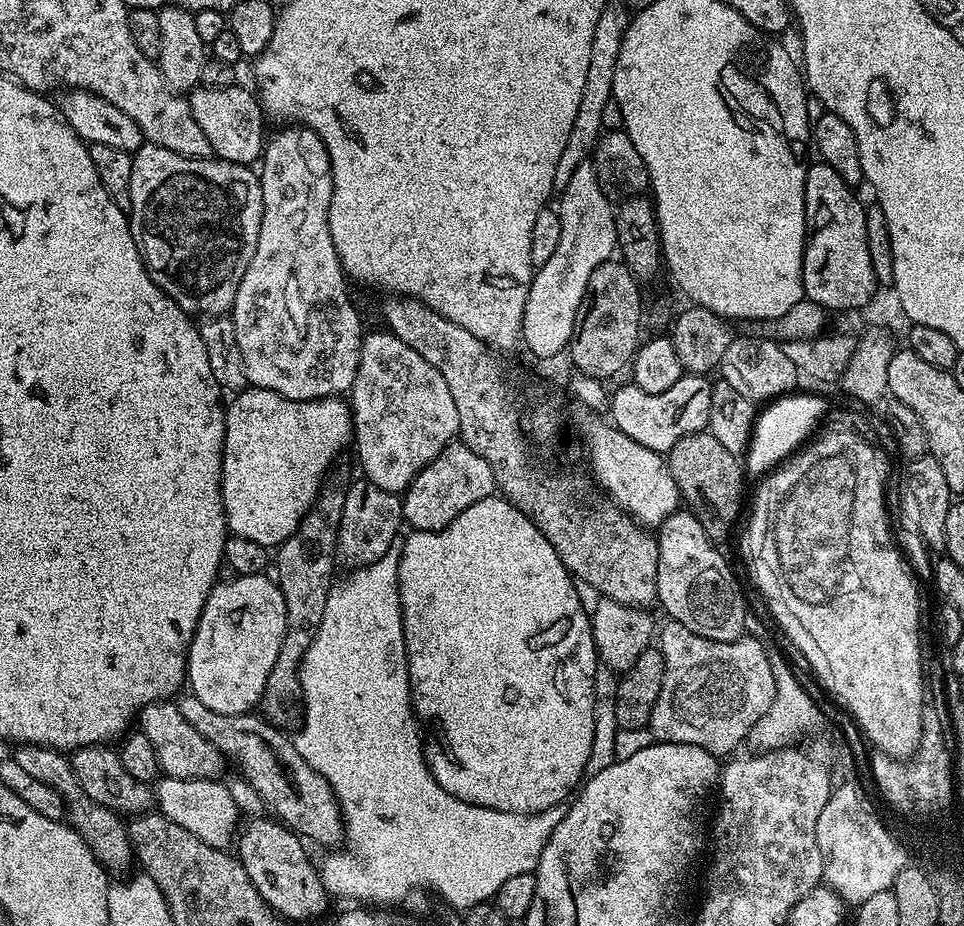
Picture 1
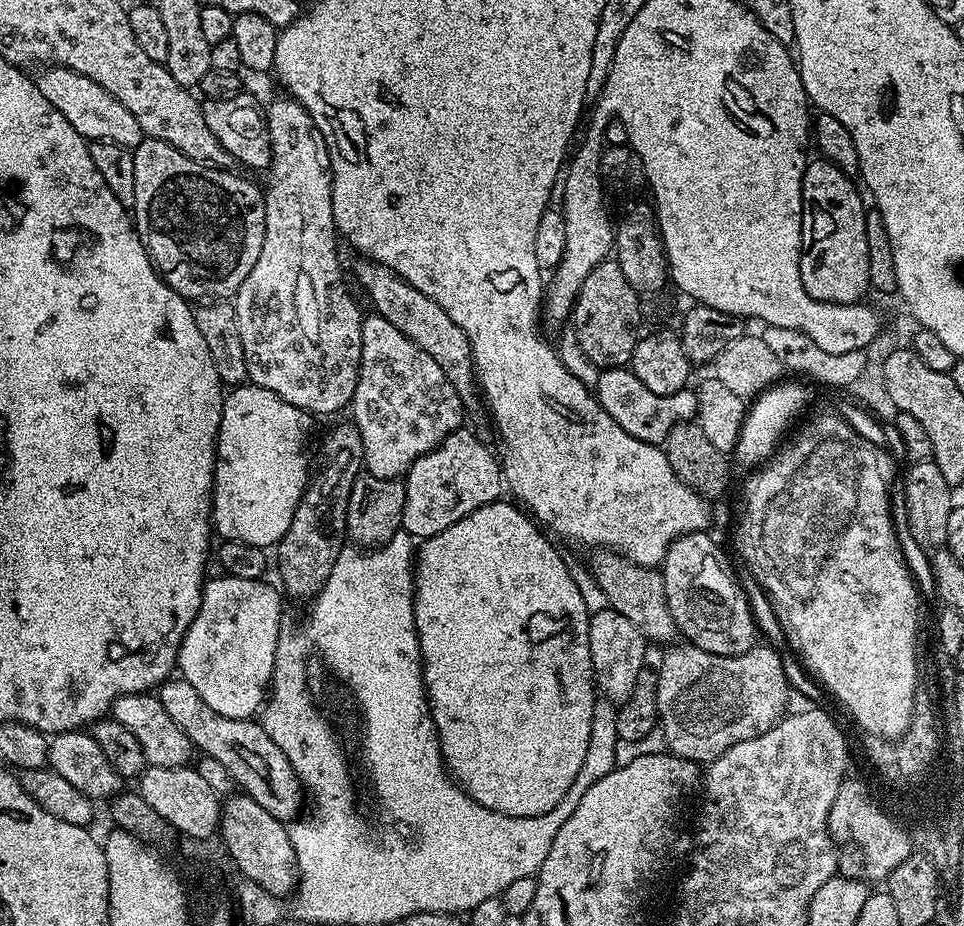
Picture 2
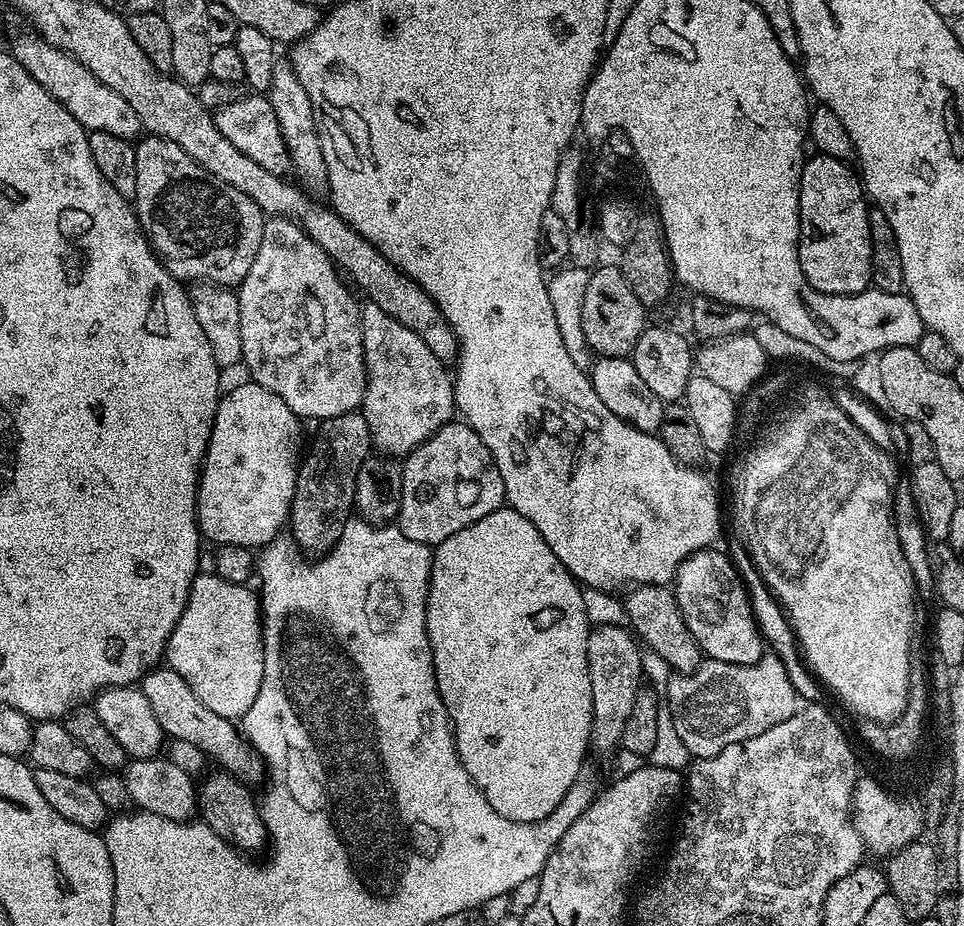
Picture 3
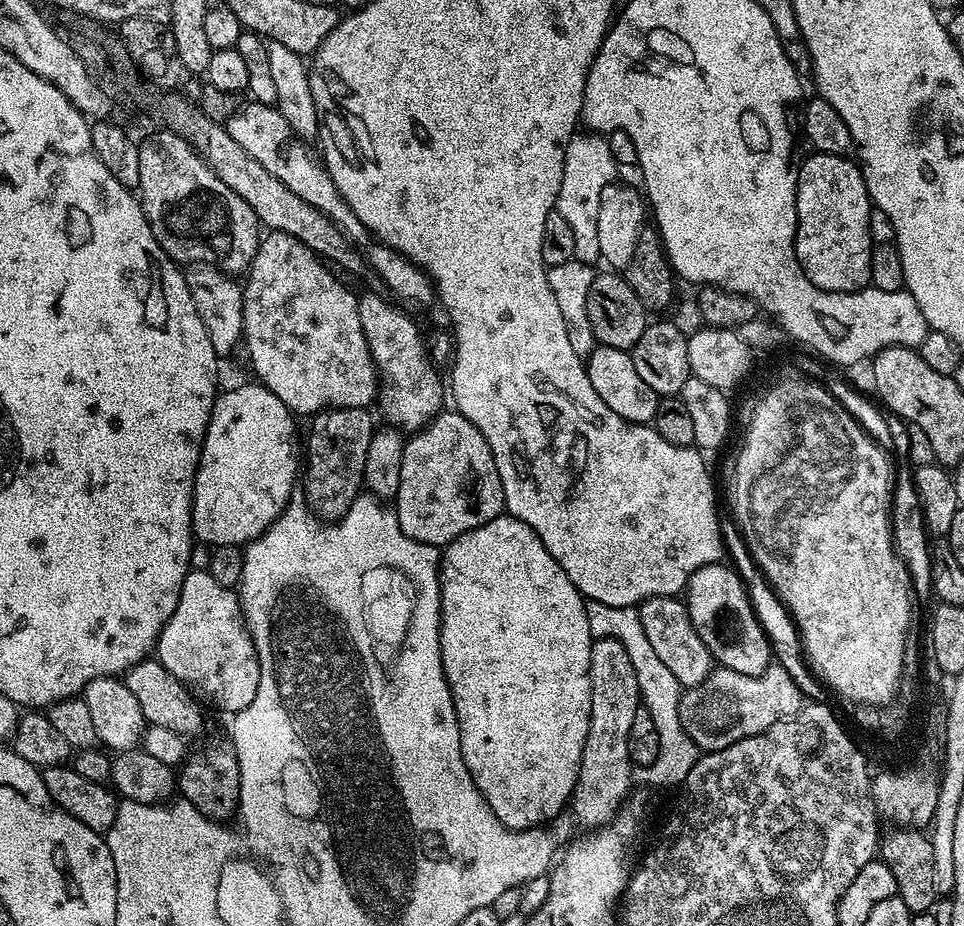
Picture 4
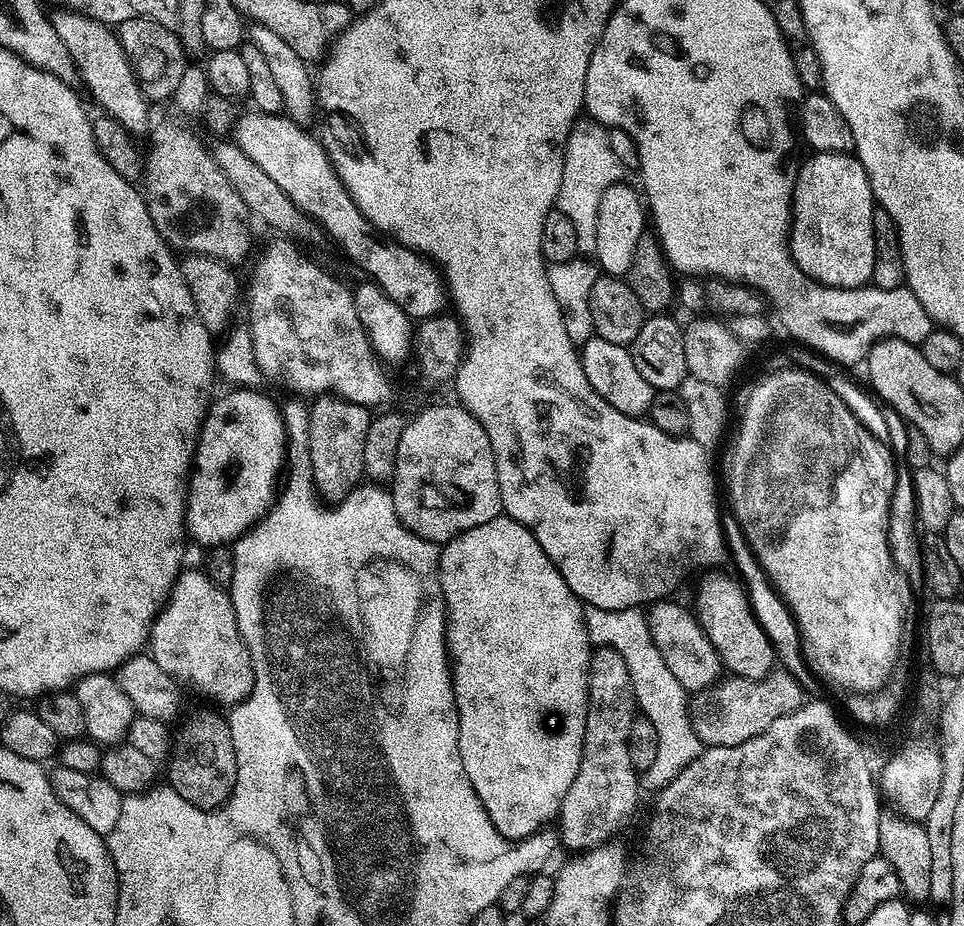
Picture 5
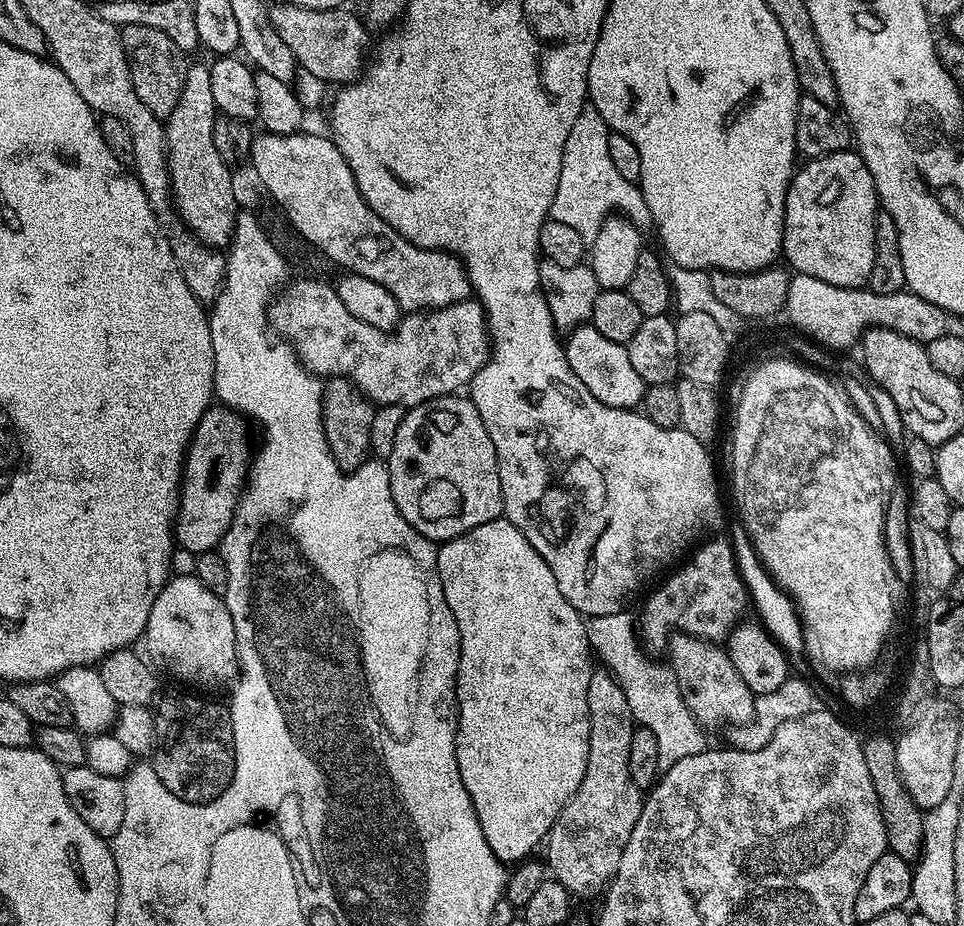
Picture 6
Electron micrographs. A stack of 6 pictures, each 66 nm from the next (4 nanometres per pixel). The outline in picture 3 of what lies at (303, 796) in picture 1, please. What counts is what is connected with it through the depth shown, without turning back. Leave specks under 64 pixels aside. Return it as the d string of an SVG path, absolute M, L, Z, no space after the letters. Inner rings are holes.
M157 666L144 675L139 681L139 690L146 694L146 702L150 702L150 710L154 710L154 718L164 730L165 737L172 740L181 739L198 746L209 761L217 760L223 771L231 772L232 775L245 782L261 779L262 760L252 750L251 744L244 738L244 733L233 721L222 718L222 714L214 714L206 705L186 686L183 678L167 666Z

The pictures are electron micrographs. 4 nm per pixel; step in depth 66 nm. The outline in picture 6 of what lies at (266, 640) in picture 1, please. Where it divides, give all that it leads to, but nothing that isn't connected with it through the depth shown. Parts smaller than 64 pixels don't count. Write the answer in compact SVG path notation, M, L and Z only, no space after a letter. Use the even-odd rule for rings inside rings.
M194 574L173 575L154 598L142 644L148 647L153 665L161 664L170 675L188 684L205 684L208 688L231 685L240 671L230 610Z

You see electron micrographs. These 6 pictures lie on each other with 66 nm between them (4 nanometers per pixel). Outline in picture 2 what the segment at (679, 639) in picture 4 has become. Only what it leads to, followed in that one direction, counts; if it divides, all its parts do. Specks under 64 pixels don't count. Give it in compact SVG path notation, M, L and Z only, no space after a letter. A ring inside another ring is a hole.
M600 550L593 556L596 557L593 558L592 564L590 563L590 574L596 579L598 586L602 586L602 594L606 594L608 607L622 614L622 618L630 618L630 622L638 626L645 640L653 645L667 645L675 641L678 629L674 622L674 614L670 614L670 602L666 602L663 571L635 564L615 550Z

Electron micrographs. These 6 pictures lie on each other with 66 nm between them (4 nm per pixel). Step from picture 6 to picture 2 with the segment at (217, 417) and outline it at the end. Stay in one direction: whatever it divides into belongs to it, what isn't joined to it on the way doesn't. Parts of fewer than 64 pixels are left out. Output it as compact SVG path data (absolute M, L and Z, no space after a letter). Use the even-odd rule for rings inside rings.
M245 382L239 386L233 387L225 395L224 409L222 410L222 422L218 430L216 439L216 473L212 479L212 526L215 535L221 541L233 540L234 542L250 542L250 546L268 550L280 543L281 538L290 530L290 522L294 518L294 510L298 510L298 502L302 498L305 488L308 487L310 479L310 464L304 457L304 432L300 429L300 419L305 419L306 413L302 409L294 407L290 402L278 398L270 390L260 388L257 384Z

